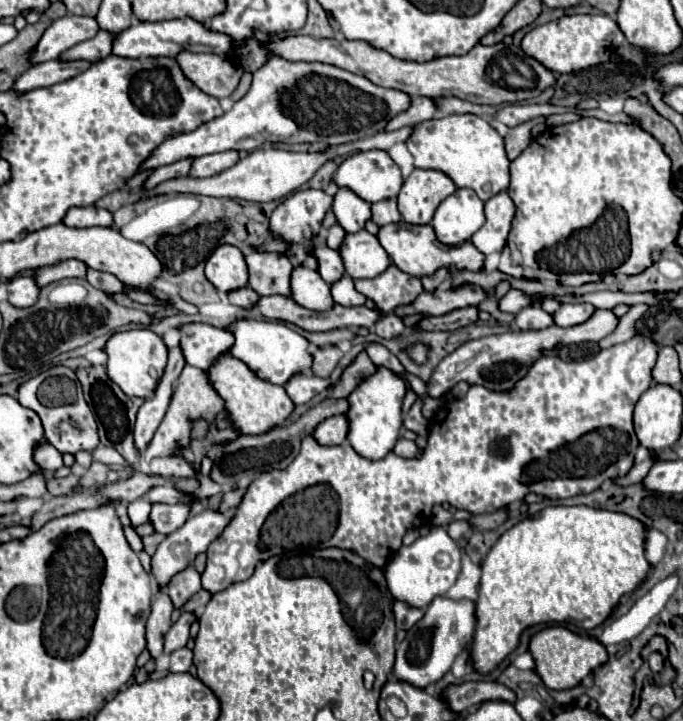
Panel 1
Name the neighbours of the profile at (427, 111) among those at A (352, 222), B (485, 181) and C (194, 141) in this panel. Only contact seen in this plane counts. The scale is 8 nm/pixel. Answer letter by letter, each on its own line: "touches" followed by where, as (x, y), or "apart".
A: apart
B: touches (425, 120)
C: touches (399, 112)

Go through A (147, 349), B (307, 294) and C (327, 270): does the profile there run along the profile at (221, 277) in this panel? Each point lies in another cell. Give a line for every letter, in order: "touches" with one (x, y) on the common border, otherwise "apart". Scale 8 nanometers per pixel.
A: apart
B: apart
C: apart

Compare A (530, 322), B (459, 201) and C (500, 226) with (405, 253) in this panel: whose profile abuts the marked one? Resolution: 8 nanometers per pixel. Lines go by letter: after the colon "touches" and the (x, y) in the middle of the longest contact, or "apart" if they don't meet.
A: apart
B: touches (444, 242)
C: touches (477, 248)

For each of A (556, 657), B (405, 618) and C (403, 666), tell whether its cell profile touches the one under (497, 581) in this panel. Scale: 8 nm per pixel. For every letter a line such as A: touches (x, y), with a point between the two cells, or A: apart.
A: touches (556, 623)
B: apart
C: touches (476, 624)

